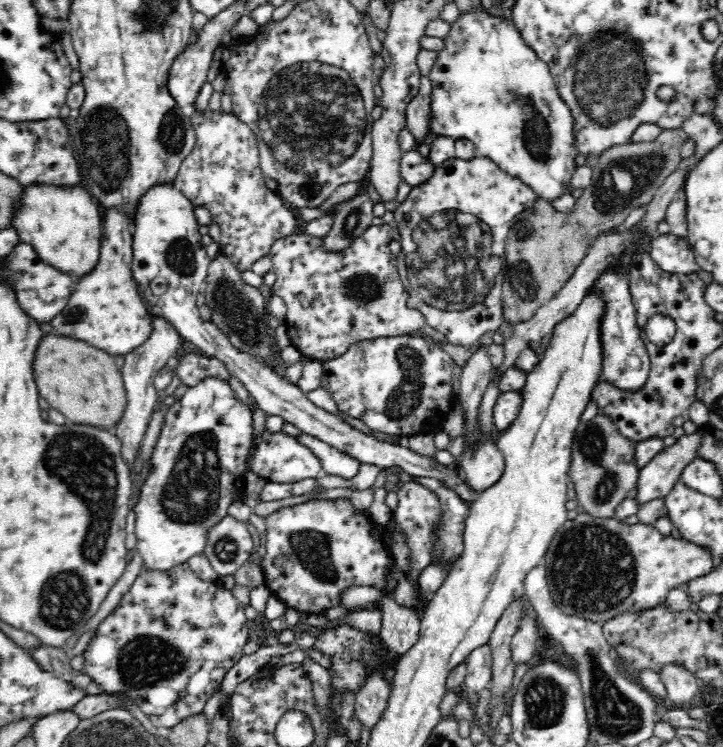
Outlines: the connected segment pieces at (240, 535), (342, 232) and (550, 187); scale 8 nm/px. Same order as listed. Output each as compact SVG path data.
M228 514L205 536L203 553L220 578L234 575L254 552L254 540L246 524Z
M360 194L338 205L331 213L333 225L321 238L328 252L342 252L372 224L374 203L369 194Z
M477 10L472 12L460 12L460 15L455 22L450 24L450 31L446 38L442 38L444 41L444 48L437 52L437 58L434 62L433 68L430 71L429 78L432 82L432 118L430 124L431 136L427 137L423 144L430 145L432 140L436 136L450 136L455 140L467 139L473 144L476 144L476 150L478 150L478 156L490 156L490 159L494 161L503 171L512 175L514 178L520 179L524 184L527 184L531 189L535 190L535 194L546 200L548 203L552 203L554 200L564 196L564 194L571 194L570 192L570 178L573 177L576 165L574 165L574 158L577 155L576 147L576 135L575 135L575 121L573 118L573 112L566 105L566 102L562 101L561 95L558 93L557 84L554 82L554 78L550 73L550 68L546 62L543 62L538 58L538 55L526 43L519 35L518 29L512 20L500 16L496 17L488 10Z

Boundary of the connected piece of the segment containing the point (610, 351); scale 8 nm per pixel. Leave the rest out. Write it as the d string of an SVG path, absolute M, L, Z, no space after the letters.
M605 274L596 278L595 281L600 283L600 290L604 291L604 298L608 300L608 312L604 316L603 332L601 333L605 355L601 378L623 392L637 393L649 380L651 362L636 320L629 281L615 276L615 274Z

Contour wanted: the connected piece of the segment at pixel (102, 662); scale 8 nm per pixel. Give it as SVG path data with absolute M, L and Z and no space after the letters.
M188 564L166 571L143 565L134 584L116 609L104 618L83 652L83 672L107 694L128 697L160 728L172 728L190 715L202 713L208 698L223 684L226 674L242 658L245 645L253 636L244 607L225 587L212 591L212 582L202 582Z

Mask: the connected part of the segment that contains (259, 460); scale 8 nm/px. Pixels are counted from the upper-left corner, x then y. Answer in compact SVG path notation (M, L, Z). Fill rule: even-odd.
M264 428L264 434L260 440L253 440L251 447L254 447L254 456L247 458L246 470L256 473L260 478L266 478L266 482L278 482L280 484L290 484L298 482L304 478L316 478L323 474L320 459L295 436L283 433L281 430L270 433Z

